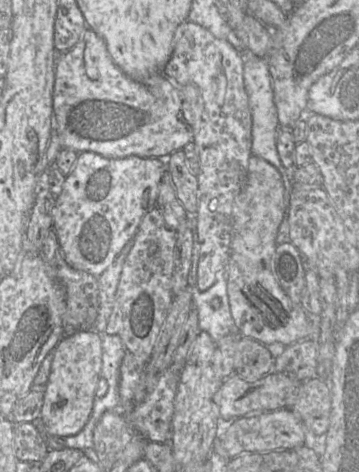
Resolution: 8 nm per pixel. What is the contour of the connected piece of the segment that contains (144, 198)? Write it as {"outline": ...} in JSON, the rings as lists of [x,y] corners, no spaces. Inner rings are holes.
{"outline":[[[91,151],[78,153],[53,208],[53,230],[66,262],[98,278],[134,238],[146,213],[157,207],[159,184],[166,170],[166,159],[112,159]]]}

